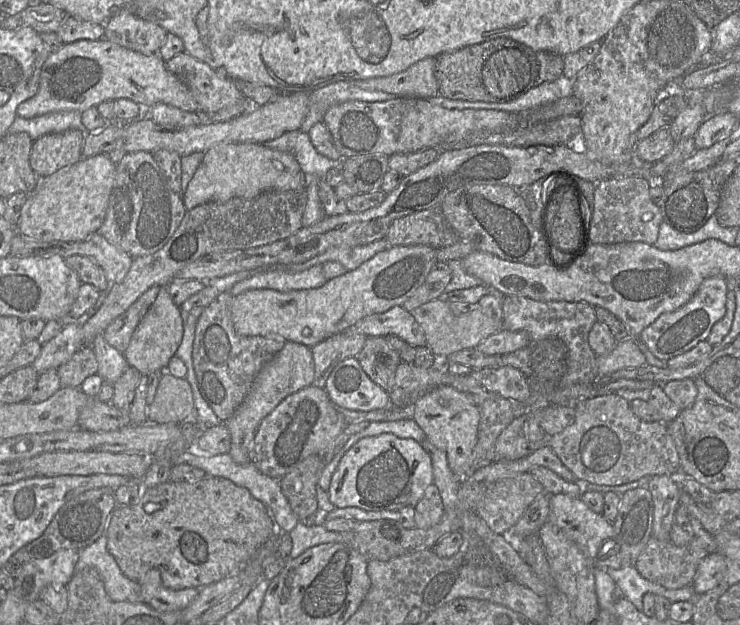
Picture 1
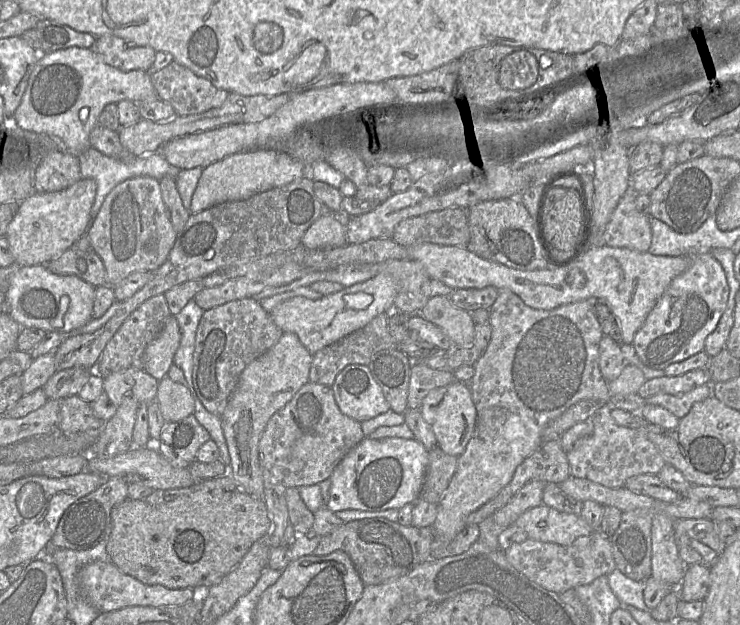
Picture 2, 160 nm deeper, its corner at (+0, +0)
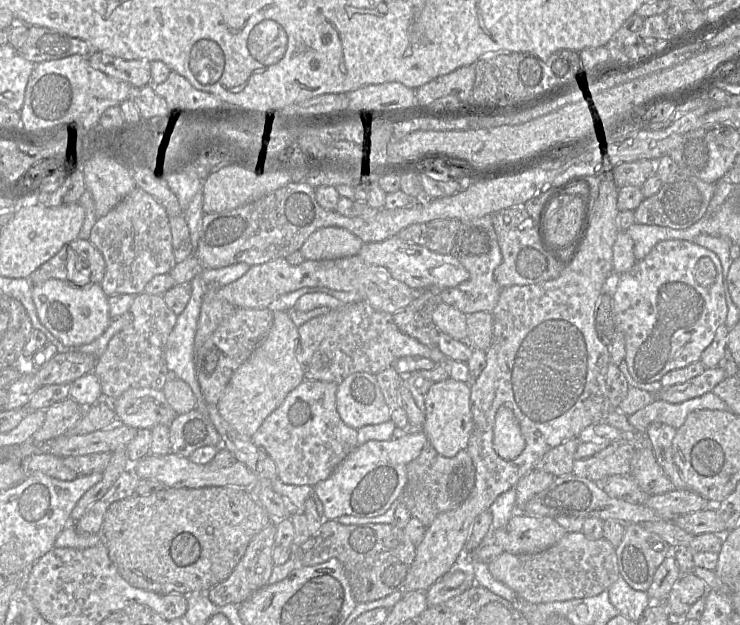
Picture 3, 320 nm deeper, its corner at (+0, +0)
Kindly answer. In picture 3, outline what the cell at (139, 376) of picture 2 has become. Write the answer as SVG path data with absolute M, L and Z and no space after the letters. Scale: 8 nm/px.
M130 388L113 401L118 420L135 429L170 426L178 416L163 391L152 388Z

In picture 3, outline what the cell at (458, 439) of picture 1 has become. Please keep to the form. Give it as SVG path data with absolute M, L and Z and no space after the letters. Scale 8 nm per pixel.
M453 379L433 383L425 398L423 431L435 450L444 457L455 456L466 449L472 429L470 384Z

